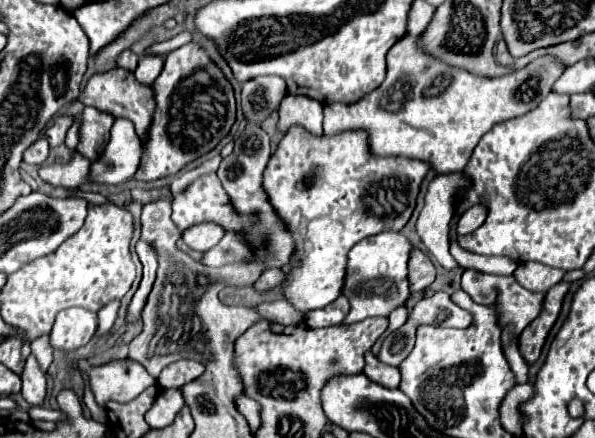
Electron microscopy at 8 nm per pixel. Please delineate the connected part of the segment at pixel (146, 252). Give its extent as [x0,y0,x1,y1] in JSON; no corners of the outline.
[127,240,159,320]

